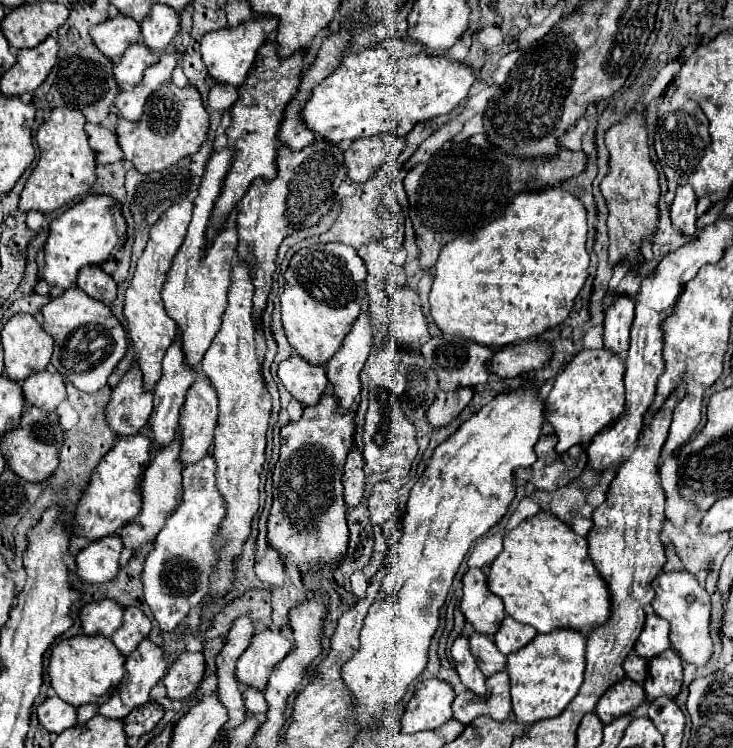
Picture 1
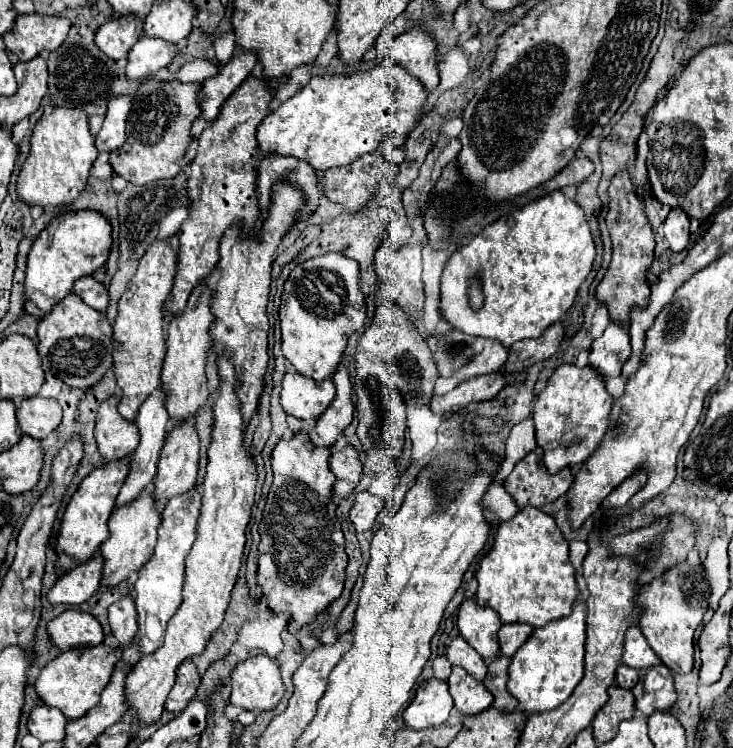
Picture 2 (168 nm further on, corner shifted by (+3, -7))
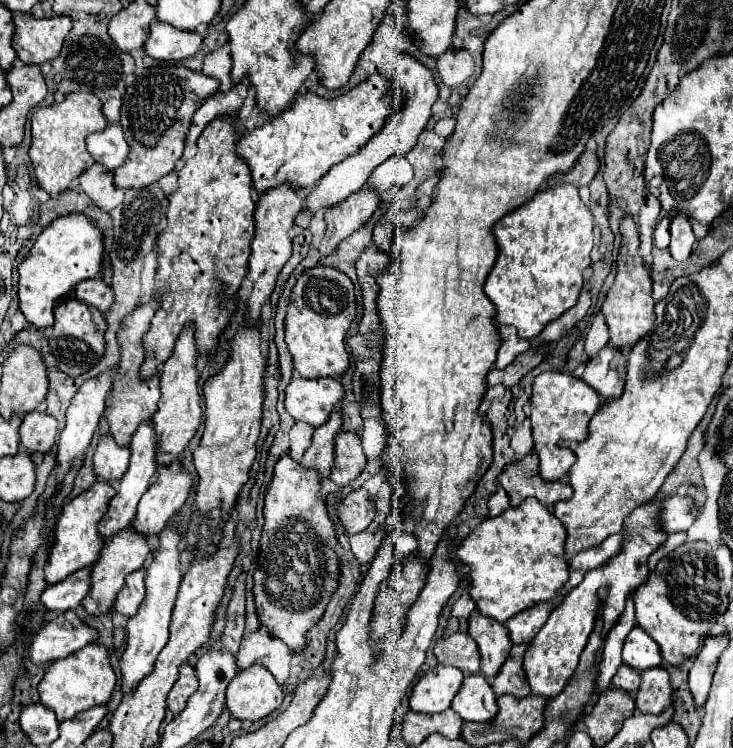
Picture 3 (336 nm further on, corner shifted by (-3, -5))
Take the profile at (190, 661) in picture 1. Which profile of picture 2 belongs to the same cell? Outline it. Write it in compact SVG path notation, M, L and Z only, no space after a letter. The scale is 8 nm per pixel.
M184 660L180 666L178 666L178 672L176 672L176 682L166 698L166 710L168 712L182 712L188 702L194 698L196 690L198 690L198 684L200 684L200 674L196 672L196 666L192 660Z

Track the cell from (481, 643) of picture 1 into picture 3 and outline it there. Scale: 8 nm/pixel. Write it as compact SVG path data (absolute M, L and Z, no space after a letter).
M462 632L446 636L436 642L434 654L440 664L450 664L460 668L464 674L480 672L480 654L476 642Z

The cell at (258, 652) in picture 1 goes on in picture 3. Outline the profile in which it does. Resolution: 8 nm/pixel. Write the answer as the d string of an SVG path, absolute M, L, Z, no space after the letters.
M260 664L240 670L228 686L226 706L238 720L256 722L270 716L282 704L282 688L274 676Z

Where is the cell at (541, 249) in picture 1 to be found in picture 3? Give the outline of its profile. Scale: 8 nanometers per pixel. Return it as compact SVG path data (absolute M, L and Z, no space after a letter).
M558 184L536 192L532 200L506 214L494 226L498 260L486 278L484 294L496 306L498 324L512 324L518 328L520 338L530 340L548 322L576 304L584 284L584 270L590 266L592 226L592 212L572 184Z

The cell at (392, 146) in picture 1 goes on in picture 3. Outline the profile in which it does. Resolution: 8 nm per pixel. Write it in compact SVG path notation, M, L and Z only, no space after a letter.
M358 192L348 196L348 200L328 208L324 212L324 220L328 224L326 234L318 246L318 252L322 256L330 256L336 246L348 238L356 228L362 228L366 220L374 214L374 210L380 204L380 194L378 192Z

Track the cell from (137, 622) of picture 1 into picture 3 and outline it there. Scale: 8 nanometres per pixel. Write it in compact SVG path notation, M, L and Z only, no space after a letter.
M138 568L136 572L126 576L126 584L120 588L118 598L114 602L114 610L118 610L124 616L134 616L142 598L144 598L144 574L146 568Z

